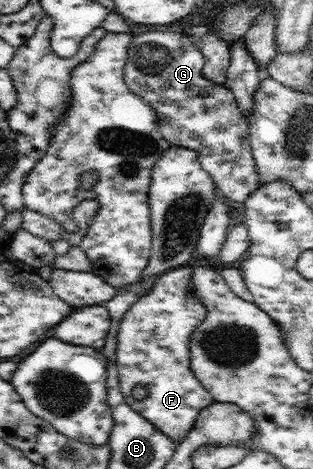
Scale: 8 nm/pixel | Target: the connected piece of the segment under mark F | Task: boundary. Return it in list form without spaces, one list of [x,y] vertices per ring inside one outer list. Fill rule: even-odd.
[[[183,265],[169,270],[166,274],[156,277],[153,289],[139,300],[124,314],[116,333],[117,346],[115,363],[118,368],[120,388],[130,408],[134,409],[144,419],[152,422],[164,435],[170,437],[174,444],[180,444],[188,436],[202,408],[215,402],[212,394],[196,378],[191,369],[190,338],[192,332],[208,315],[206,308],[197,298],[193,288],[192,266]],[[140,385],[144,387],[148,396],[144,400],[136,400],[132,396],[132,388]]]

